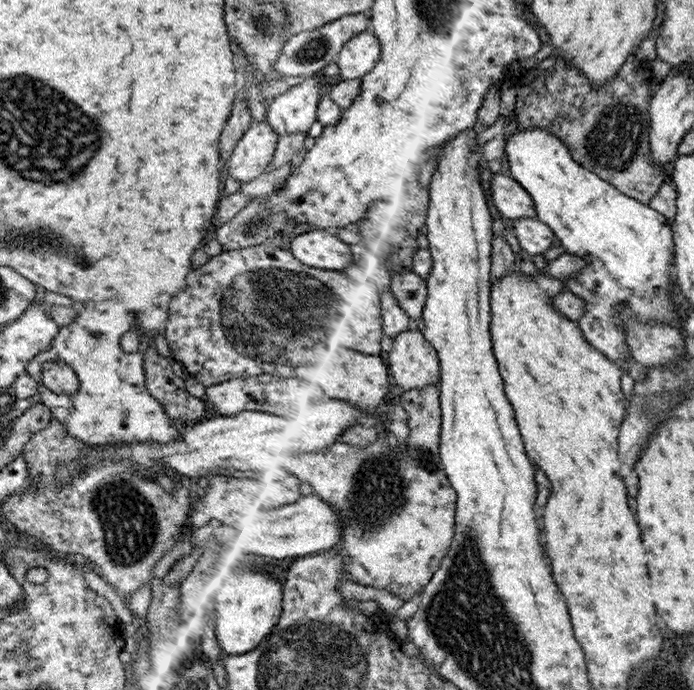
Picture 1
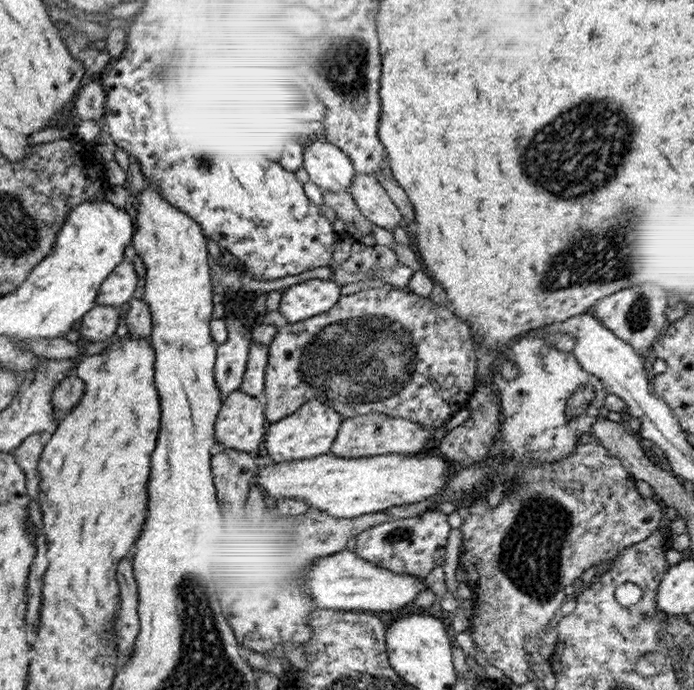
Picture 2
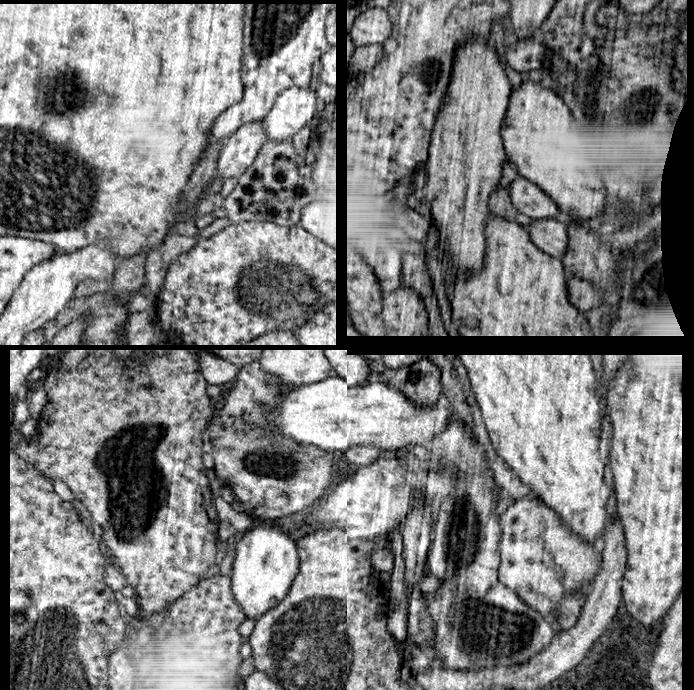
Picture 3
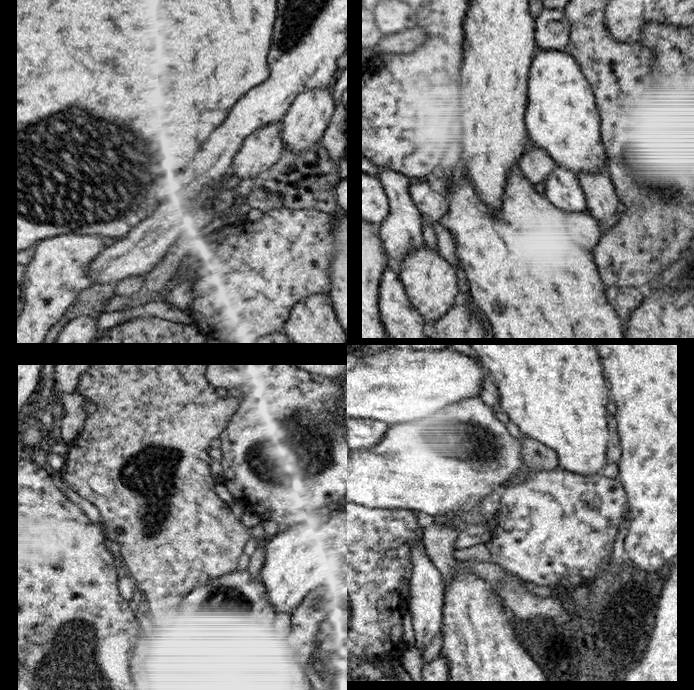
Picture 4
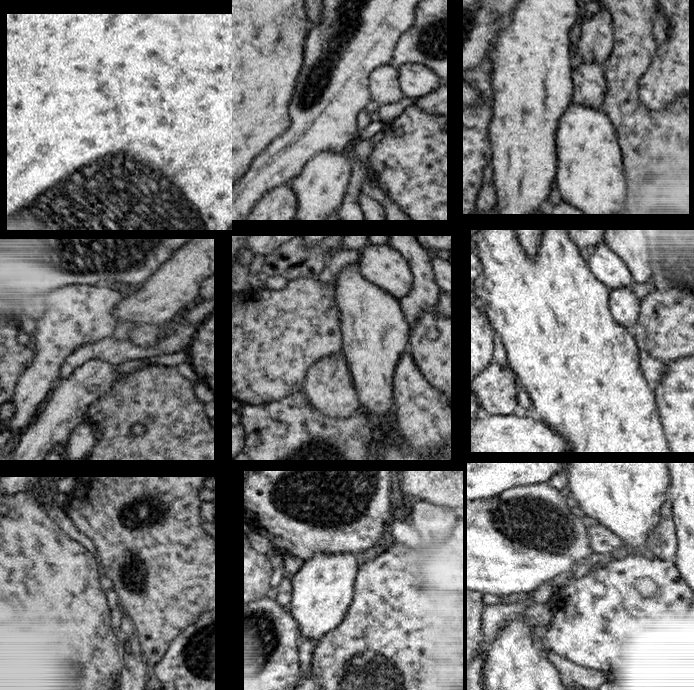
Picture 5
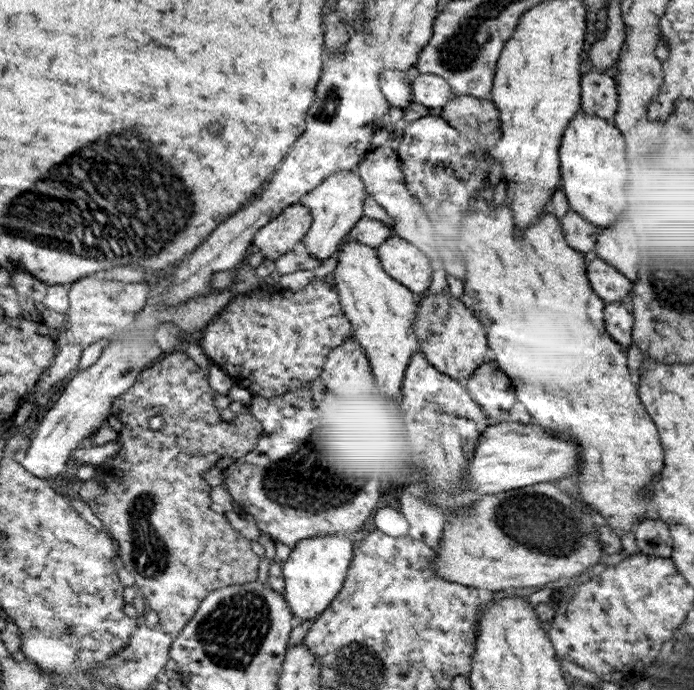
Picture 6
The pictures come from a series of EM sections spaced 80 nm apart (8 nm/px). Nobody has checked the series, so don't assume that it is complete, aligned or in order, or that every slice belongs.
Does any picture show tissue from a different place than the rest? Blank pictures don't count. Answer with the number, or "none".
none

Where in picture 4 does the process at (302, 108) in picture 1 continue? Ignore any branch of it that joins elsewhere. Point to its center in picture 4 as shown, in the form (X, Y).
(308, 119)

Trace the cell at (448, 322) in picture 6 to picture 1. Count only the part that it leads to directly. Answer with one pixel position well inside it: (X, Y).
(414, 362)

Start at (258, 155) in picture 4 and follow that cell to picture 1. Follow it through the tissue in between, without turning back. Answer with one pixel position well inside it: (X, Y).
(256, 150)

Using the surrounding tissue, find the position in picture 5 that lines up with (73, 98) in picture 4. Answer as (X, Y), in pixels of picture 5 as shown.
(111, 153)

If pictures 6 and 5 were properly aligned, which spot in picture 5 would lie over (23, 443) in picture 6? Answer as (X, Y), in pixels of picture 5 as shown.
(5, 452)

